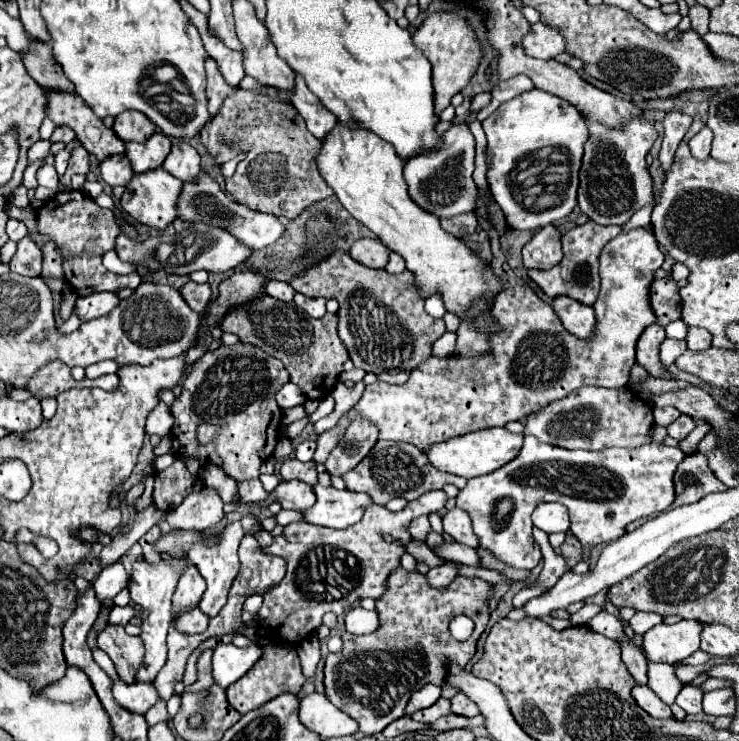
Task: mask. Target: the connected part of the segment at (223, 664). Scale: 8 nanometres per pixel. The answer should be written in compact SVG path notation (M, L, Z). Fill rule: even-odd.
M221 644L213 652L213 678L219 686L227 688L237 682L253 664L263 656L263 648L257 644L249 644L245 648L237 648L233 644Z

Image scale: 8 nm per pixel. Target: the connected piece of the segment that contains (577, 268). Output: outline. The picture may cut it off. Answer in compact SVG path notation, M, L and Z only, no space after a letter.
M591 220L587 224L583 224L583 226L575 226L563 236L563 254L565 254L563 260L551 270L529 270L529 278L549 298L569 296L569 298L573 298L573 300L577 300L577 302L581 302L585 306L593 306L597 302L599 286L601 286L599 254L601 254L603 246L621 232L623 232L621 226L601 226L601 224L595 224Z

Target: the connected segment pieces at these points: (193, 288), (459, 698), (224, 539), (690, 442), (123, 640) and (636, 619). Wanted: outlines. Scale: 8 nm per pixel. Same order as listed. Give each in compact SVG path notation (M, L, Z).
M187 282L181 288L181 294L185 298L185 302L199 314L205 312L205 308L211 302L211 288L209 284L197 284L197 282Z
M457 692L453 698L451 698L451 714L457 714L457 716L477 716L477 706L461 692Z
M231 522L225 526L225 530L221 532L221 538L219 542L213 542L213 544L193 544L187 552L189 560L195 564L195 568L199 570L199 574L203 576L203 580L207 582L207 590L203 594L203 600L199 604L199 610L201 612L207 612L209 618L215 618L219 614L219 610L223 608L223 604L227 602L227 592L231 588L231 582L233 578L237 576L239 572L239 558L237 558L237 548L239 548L239 542L241 538L245 536L243 532L243 526L241 522Z
M703 422L701 424L697 424L697 428L685 438L685 440L681 440L677 446L679 446L679 450L681 452L687 452L687 454L693 454L695 450L697 450L697 444L703 440L703 436L709 432L709 426L705 426Z
M107 626L99 636L97 636L97 646L109 654L109 658L115 664L117 676L125 684L135 682L137 668L141 666L143 660L143 644L139 636L129 636L121 626Z
M635 612L635 616L629 620L631 628L637 632L637 634L645 634L649 628L661 624L663 618L659 614L649 614L649 612Z

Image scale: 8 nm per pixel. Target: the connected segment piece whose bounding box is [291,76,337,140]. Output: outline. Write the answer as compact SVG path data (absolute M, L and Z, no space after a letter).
M297 76L295 80L295 92L291 94L293 98L293 106L295 110L303 116L303 120L307 122L309 132L317 138L317 140L325 140L325 136L333 130L333 126L337 124L337 118L317 100L317 96L313 96L313 92L309 92L307 84L303 82L301 76Z

